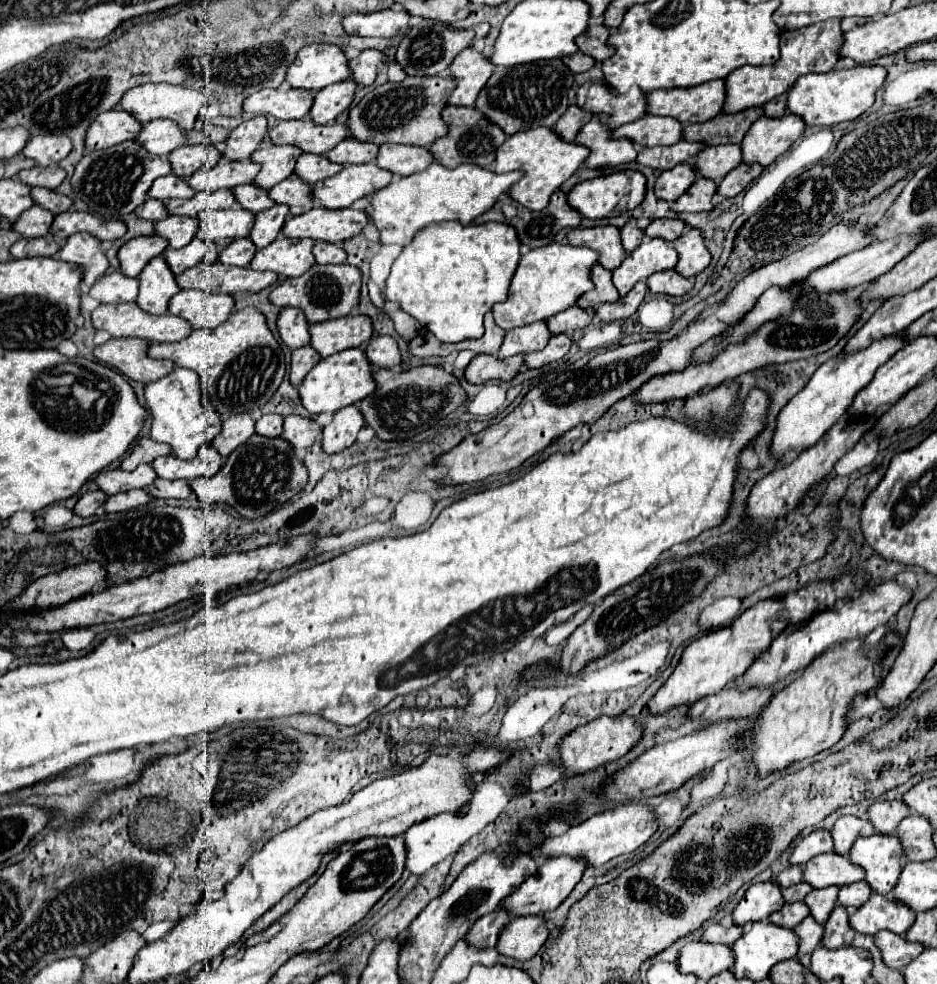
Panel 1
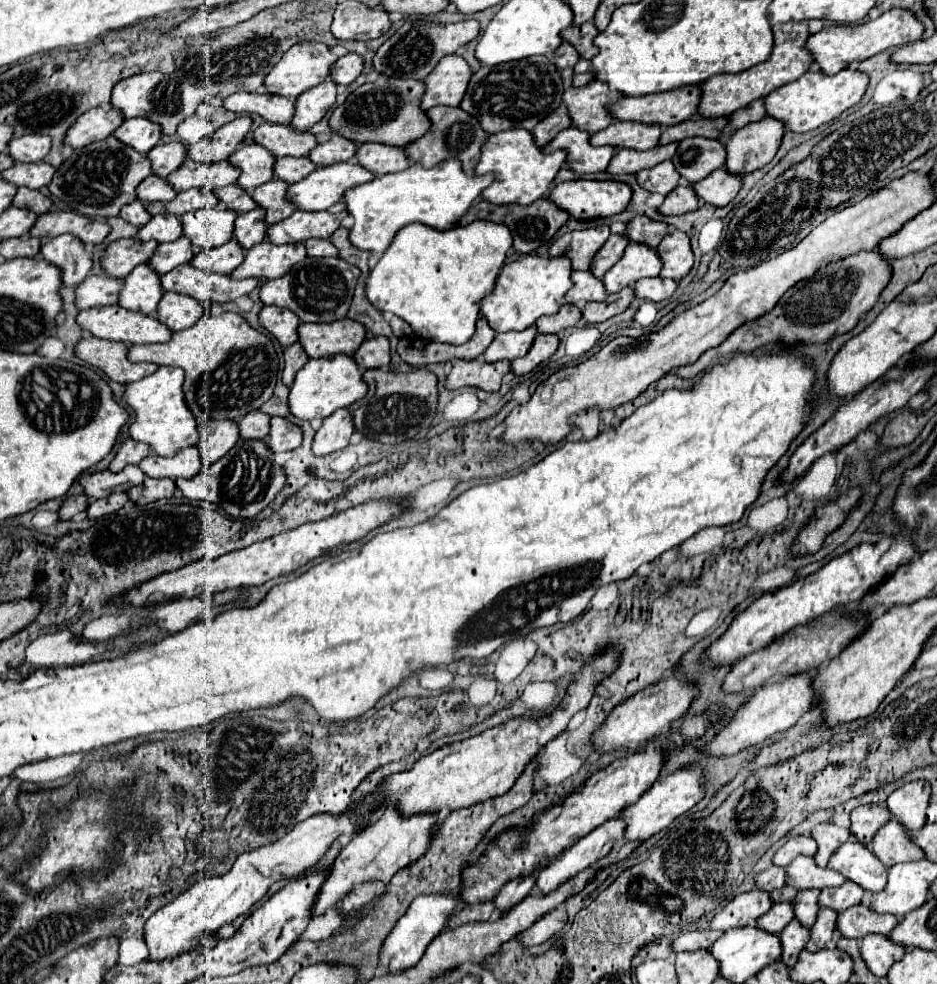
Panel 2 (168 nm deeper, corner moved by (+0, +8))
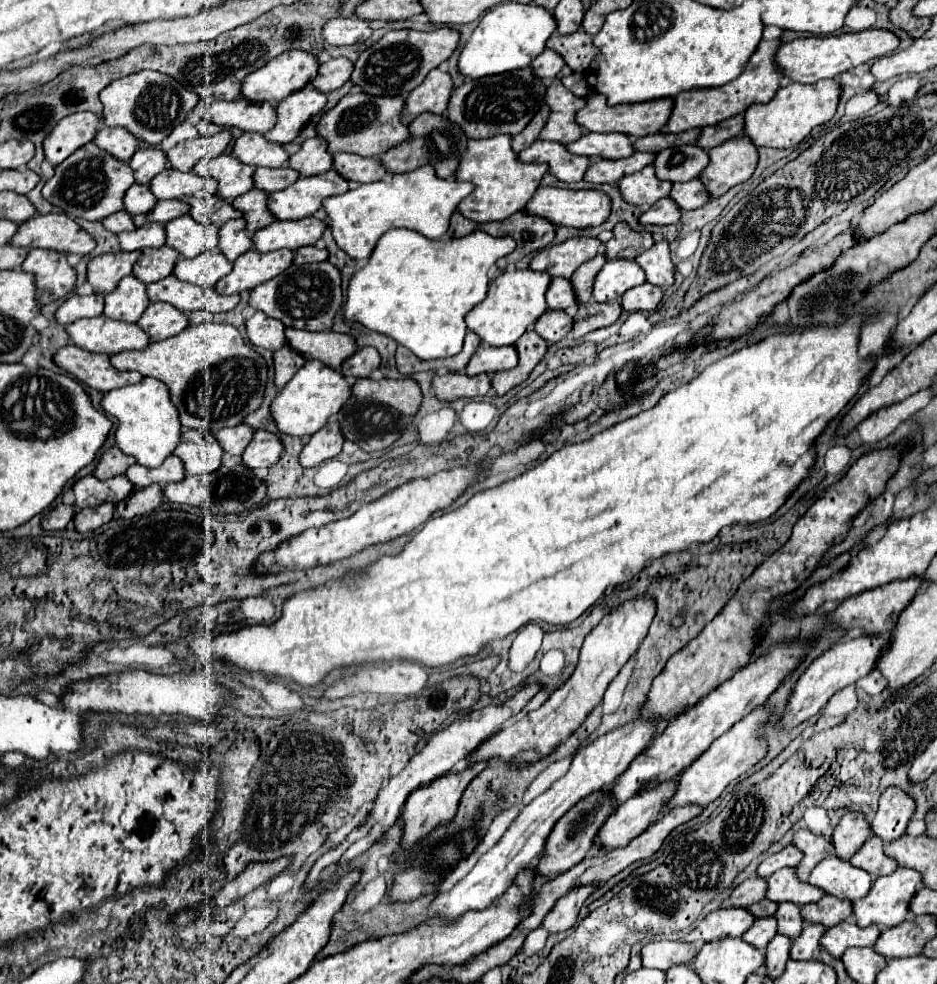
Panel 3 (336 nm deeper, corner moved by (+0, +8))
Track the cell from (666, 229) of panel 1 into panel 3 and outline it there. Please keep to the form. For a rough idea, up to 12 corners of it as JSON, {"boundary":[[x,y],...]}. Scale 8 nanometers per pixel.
{"boundary":[[626,223],[612,229],[604,257],[634,259],[654,245],[648,231]]}

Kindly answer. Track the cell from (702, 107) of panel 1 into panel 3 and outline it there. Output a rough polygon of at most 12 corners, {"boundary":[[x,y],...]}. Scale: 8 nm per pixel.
{"boundary":[[588,93],[574,121],[592,133],[644,137],[668,121],[672,101],[608,107]]}

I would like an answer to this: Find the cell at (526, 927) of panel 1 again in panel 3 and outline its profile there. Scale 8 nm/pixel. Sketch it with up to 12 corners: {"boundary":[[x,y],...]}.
{"boundary":[[598,885],[570,889],[556,901],[542,927],[548,933],[568,931],[582,903]]}

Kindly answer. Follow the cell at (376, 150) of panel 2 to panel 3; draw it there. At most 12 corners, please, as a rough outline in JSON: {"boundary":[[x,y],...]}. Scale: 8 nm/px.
{"boundary":[[336,153],[332,169],[346,181],[374,183],[386,177],[378,159]]}

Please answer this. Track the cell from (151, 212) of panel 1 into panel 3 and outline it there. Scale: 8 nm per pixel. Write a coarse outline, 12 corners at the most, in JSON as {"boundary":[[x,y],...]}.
{"boundary":[[124,211],[102,221],[110,233],[136,229],[132,217]]}

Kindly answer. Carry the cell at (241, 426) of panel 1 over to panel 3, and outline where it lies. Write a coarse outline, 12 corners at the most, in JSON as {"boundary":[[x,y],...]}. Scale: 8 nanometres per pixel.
{"boundary":[[188,429],[172,455],[186,475],[214,473],[222,451],[212,433]]}

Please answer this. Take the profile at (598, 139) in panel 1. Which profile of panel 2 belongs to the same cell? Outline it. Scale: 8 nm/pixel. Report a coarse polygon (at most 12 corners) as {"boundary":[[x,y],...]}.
{"boundary":[[574,125],[544,147],[568,149],[576,173],[604,171],[616,153]]}

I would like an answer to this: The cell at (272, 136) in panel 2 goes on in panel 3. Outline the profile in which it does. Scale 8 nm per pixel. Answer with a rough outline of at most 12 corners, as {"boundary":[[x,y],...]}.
{"boundary":[[242,133],[232,155],[252,167],[284,167],[284,147]]}

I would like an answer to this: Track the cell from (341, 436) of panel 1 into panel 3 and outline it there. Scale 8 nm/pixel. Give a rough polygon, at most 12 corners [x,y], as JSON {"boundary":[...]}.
{"boundary":[[338,423],[324,425],[300,453],[302,467],[316,467],[342,451]]}

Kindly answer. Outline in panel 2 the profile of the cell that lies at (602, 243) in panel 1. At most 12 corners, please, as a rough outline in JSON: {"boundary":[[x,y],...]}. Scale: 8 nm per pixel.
{"boundary":[[608,225],[568,231],[550,255],[566,255],[572,269],[588,269],[610,237]]}

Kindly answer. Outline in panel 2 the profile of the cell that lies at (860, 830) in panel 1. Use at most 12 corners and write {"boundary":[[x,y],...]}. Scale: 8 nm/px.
{"boundary":[[820,823],[816,863],[826,865],[832,853],[850,839],[848,827]]}

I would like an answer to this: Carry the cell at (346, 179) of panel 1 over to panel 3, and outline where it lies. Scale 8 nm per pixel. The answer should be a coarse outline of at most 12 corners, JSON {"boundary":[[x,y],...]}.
{"boundary":[[330,169],[270,193],[278,221],[316,213],[350,183]]}

